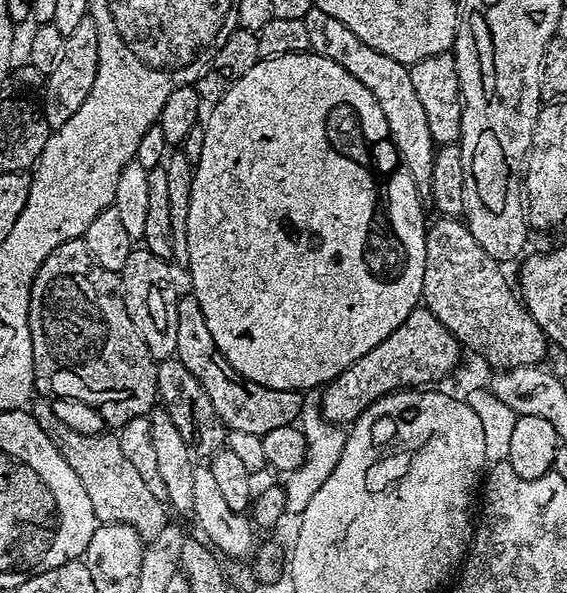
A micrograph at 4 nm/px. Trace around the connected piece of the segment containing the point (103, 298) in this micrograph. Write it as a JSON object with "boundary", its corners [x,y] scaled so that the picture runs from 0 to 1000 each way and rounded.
{"boundary":[[[150,403],[113,408],[78,435],[78,449],[71,449],[56,476],[49,543],[60,599],[60,653],[69,663],[88,659],[86,666],[95,669],[125,661],[152,681],[222,681],[222,708],[272,693],[280,680],[279,614],[261,597],[247,556],[240,556],[233,536],[226,536],[213,464],[183,455],[183,449],[162,435]]]}

